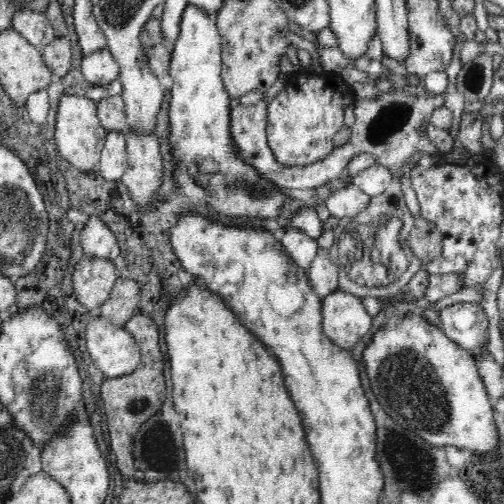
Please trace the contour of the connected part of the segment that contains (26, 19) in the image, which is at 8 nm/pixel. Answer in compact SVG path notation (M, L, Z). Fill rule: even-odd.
M32 10L16 12L12 18L11 27L34 47L40 49L46 47L56 38L53 27L44 12Z

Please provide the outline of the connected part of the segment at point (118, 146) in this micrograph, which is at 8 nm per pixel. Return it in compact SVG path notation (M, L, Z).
M109 131L101 150L99 172L106 180L120 180L128 167L127 142L124 133Z

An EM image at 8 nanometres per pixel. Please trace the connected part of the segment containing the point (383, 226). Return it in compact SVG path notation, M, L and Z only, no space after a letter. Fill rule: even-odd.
M394 180L382 194L372 196L365 210L356 217L346 216L340 219L338 227L333 230L334 244L329 248L330 259L339 268L338 287L340 291L352 293L360 298L390 297L393 293L404 290L412 276L424 267L408 245L407 239L410 237L410 230L416 227L416 219L413 218L407 207L400 181Z

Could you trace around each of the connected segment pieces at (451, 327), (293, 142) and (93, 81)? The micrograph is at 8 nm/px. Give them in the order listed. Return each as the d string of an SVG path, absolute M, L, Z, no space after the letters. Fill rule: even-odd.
M470 302L454 303L451 306L439 310L439 315L442 322L440 330L442 330L449 339L456 342L456 344L470 351L473 357L478 353L488 351L488 319L480 304Z
M302 70L285 81L285 87L268 104L266 118L267 143L280 166L309 166L328 157L334 150L333 138L344 124L344 110L353 106L356 96L352 87L341 80L341 76L322 71L316 73Z
M108 48L84 56L81 67L82 74L90 86L104 86L120 76L119 64Z

